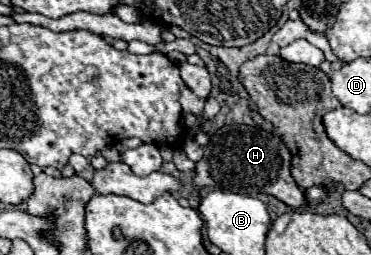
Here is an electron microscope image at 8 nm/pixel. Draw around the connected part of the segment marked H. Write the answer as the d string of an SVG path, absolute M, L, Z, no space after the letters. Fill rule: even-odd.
M224 125L210 135L210 143L204 147L204 157L196 163L194 187L214 187L240 195L268 193L286 203L288 207L300 209L306 205L306 197L290 175L290 159L290 151L276 135L260 127Z

